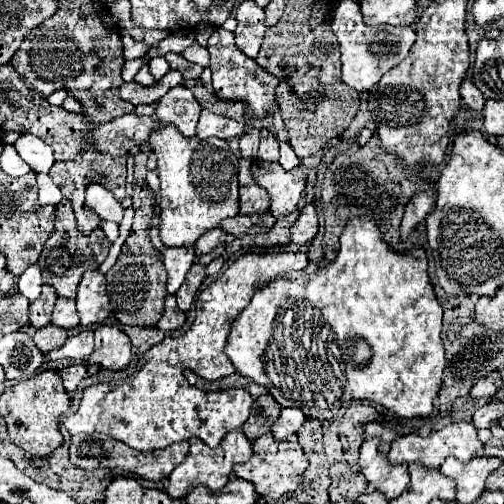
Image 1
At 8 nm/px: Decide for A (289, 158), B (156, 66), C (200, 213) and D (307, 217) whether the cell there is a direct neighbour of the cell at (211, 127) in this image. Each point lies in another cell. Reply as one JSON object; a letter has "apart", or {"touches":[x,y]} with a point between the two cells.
{"A":"apart","B":"apart","C":{"touches":[210,137]},"D":"apart"}

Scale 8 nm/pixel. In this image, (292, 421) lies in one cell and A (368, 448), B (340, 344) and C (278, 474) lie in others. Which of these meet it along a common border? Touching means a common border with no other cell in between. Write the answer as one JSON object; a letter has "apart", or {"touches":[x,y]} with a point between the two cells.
{"A":"apart","B":{"touches":[298,408]},"C":{"touches":[276,439]}}

